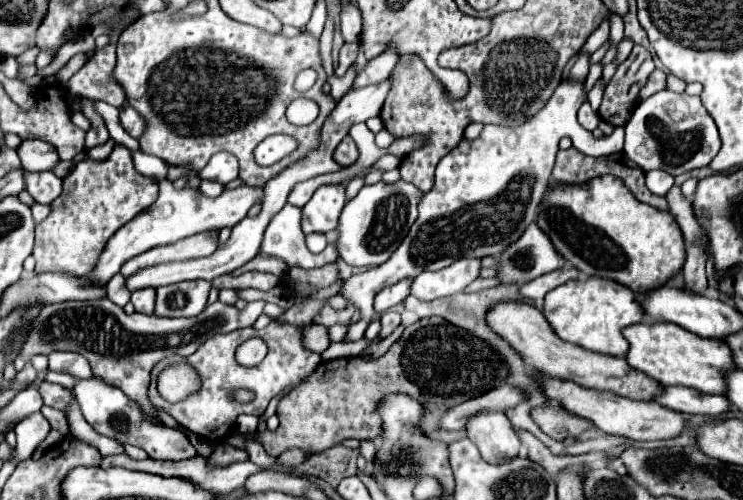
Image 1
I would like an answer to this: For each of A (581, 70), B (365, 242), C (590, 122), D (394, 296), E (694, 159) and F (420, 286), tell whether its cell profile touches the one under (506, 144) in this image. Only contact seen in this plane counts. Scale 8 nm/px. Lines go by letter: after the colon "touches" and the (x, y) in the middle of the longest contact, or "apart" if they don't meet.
A: touches (572, 81)
B: touches (402, 239)
C: touches (578, 121)
D: touches (385, 288)
E: touches (623, 138)
F: touches (446, 266)

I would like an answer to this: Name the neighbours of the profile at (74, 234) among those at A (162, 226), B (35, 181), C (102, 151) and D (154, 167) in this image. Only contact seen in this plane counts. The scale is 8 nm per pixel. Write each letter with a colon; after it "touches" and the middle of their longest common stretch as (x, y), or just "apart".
A: touches (125, 224)
B: touches (59, 194)
C: touches (103, 158)
D: touches (141, 172)

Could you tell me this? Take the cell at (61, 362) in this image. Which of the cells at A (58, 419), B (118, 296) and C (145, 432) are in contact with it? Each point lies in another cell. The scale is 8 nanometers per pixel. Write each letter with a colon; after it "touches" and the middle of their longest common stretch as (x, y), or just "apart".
A: apart
B: apart
C: touches (84, 378)

